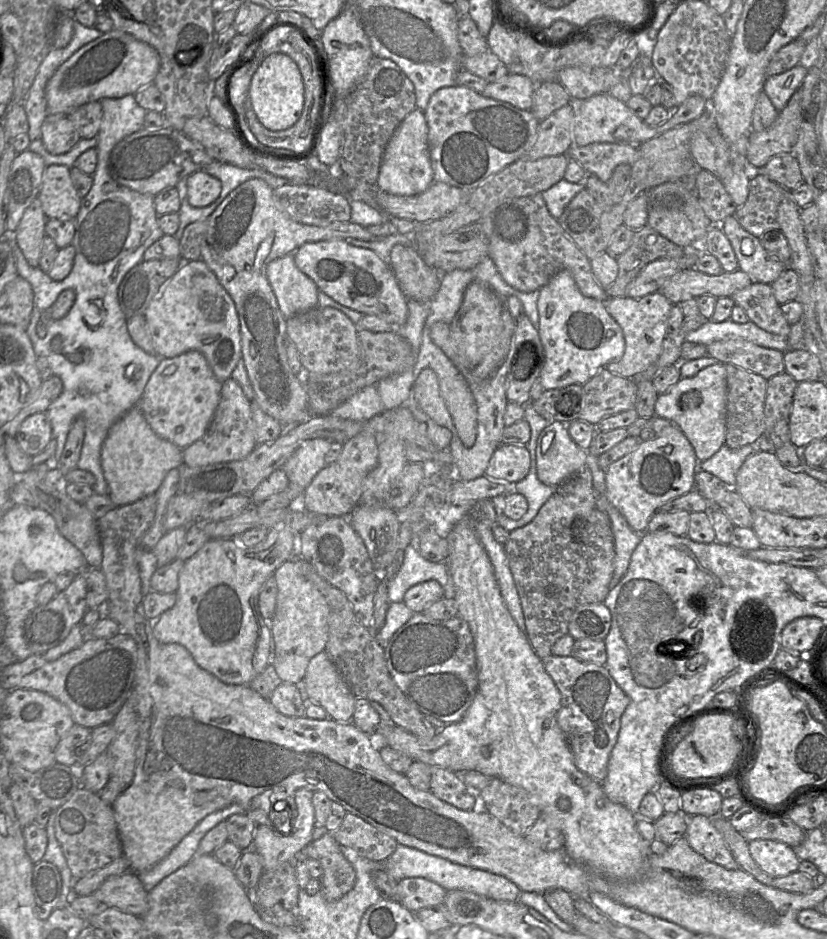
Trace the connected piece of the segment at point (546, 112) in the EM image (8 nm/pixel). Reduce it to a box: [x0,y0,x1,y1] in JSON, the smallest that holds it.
[531,82,574,121]

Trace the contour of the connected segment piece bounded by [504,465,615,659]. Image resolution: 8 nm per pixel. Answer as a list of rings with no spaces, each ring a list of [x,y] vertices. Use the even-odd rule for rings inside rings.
[[[586,465],[556,487],[535,518],[527,525],[511,531],[504,544],[520,597],[525,633],[540,659],[552,655],[551,649],[555,642],[568,634],[569,622],[576,609],[586,604],[603,603],[610,591],[615,560],[614,537],[611,524],[598,522],[596,511],[600,510],[596,506],[596,497],[592,474]]]

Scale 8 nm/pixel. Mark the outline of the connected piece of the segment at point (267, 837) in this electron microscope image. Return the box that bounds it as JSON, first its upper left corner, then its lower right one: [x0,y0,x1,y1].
[252,788,315,871]

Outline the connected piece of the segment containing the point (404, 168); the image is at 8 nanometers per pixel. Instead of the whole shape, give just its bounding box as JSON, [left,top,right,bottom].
[375,108,434,196]

